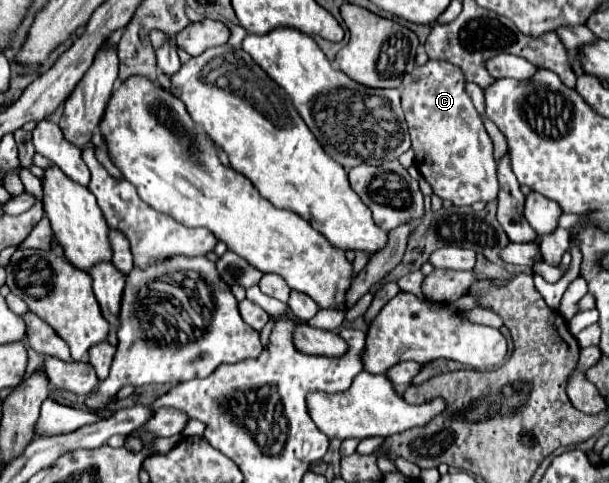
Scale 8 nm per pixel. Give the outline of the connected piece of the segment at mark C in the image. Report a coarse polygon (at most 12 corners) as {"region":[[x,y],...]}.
{"region":[[417,65],[415,165],[455,207],[497,199],[493,143],[459,67]]}

